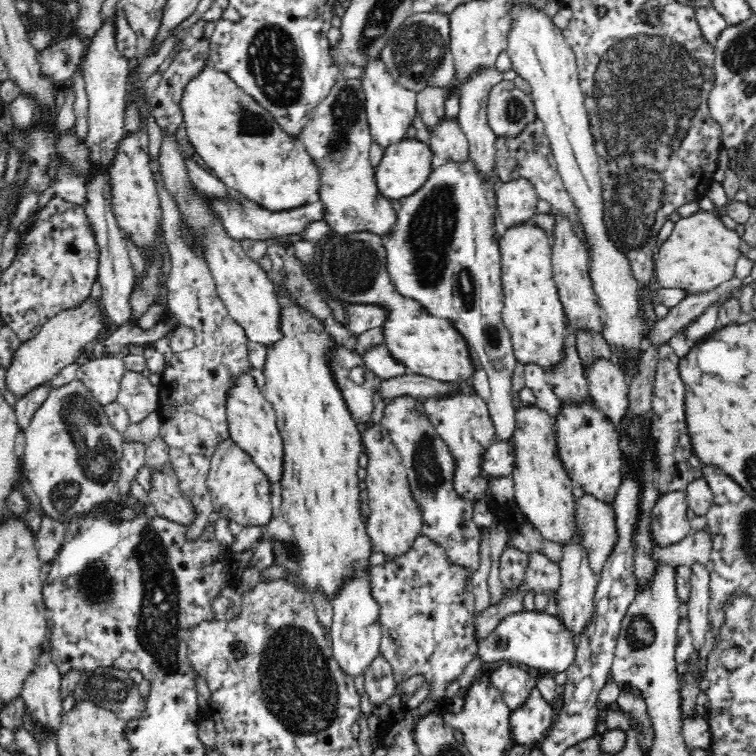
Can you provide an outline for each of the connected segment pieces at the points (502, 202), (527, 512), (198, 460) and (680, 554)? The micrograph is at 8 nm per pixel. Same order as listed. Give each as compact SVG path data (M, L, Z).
M524 177L509 180L497 188L498 218L502 228L531 220L539 200L534 184Z
M526 405L515 411L516 463L512 472L519 514L534 523L544 538L565 545L577 533L574 482L563 466L555 439L555 421L546 410Z
M161 171L153 173L160 207L162 208L162 230L171 256L171 271L168 276L168 306L172 317L178 321L178 326L190 328L195 333L195 346L188 352L174 353L171 360L165 364L159 392L159 407L156 409L156 420L160 420L159 436L169 447L169 464L179 480L181 491L190 498L196 507L198 516L184 531L188 542L198 540L205 532L210 522L208 516L215 510L213 496L207 487L207 476L211 468L211 459L220 441L228 438L228 415L226 404L232 390L239 384L239 379L250 374L251 364L248 353L248 340L244 328L237 324L224 301L217 293L215 280L204 257L196 255L196 249L188 243L182 231L181 215L172 198L166 190Z
M706 529L691 532L680 542L654 550L654 557L662 560L664 565L675 567L678 565L690 566L690 563L706 564L712 550L712 539Z

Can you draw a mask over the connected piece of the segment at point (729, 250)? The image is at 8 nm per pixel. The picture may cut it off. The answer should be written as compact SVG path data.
M699 209L688 218L674 222L667 240L659 245L658 257L654 259L656 278L662 287L684 288L690 294L710 290L735 276L735 264L742 256L740 231L724 224L716 212Z

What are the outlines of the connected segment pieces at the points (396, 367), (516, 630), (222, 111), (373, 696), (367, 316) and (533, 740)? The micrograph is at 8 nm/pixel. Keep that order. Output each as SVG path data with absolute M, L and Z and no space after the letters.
M376 344L362 352L361 358L369 370L380 380L399 378L410 374L404 363L392 357L387 344Z
M553 610L522 611L504 617L496 630L486 638L478 640L477 654L486 663L507 662L524 663L541 674L552 671L564 672L574 664L577 654L576 633L562 623L560 616Z
M208 61L206 68L190 80L180 105L189 141L208 168L232 192L239 193L244 199L251 200L268 212L295 210L319 200L322 171L316 159L308 153L302 136L284 131L272 113L245 93L227 74L218 72L211 66L211 62Z
M378 653L366 667L364 672L365 692L372 706L382 706L394 693L397 685L393 679L390 661Z
M348 303L347 310L350 323L346 328L355 336L376 326L382 327L389 318L389 309L386 305L376 303Z
M534 688L522 708L511 712L510 728L514 740L535 747L548 736L556 718L556 710L546 701L540 690Z

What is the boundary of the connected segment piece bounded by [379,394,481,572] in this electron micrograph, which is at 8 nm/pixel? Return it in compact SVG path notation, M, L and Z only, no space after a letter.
M409 396L390 397L386 402L384 416L379 424L388 431L408 473L408 482L416 503L422 505L424 526L420 534L435 540L446 549L448 557L456 564L476 570L480 564L481 529L472 518L472 502L461 498L455 491L452 475L456 462L448 446L438 434L436 427L423 407L423 398Z

